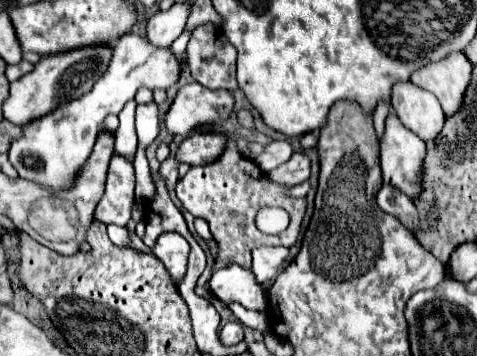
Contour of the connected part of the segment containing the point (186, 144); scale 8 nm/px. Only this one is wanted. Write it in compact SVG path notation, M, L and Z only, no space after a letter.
M191 134L187 136L175 154L175 160L181 164L189 164L189 166L203 166L203 164L211 164L225 146L227 138L221 134Z

